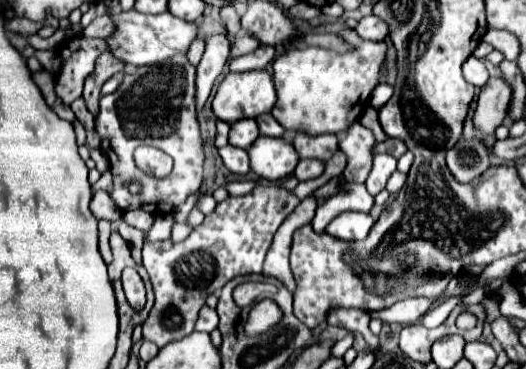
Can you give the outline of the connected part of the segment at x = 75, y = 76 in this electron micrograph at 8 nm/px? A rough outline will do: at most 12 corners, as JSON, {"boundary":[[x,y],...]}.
{"boundary":[[105,39],[67,41],[55,91],[65,105],[83,93]]}

